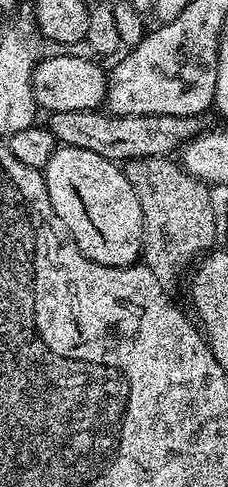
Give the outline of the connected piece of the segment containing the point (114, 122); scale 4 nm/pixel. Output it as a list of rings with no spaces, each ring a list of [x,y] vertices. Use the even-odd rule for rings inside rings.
[[[92,108],[54,112],[48,119],[47,127],[54,135],[58,145],[91,150],[91,154],[99,154],[114,162],[142,160],[152,156],[172,157],[174,153],[184,148],[187,141],[201,135],[207,128],[204,115],[139,114],[138,116],[115,116],[108,110],[94,110]]]

